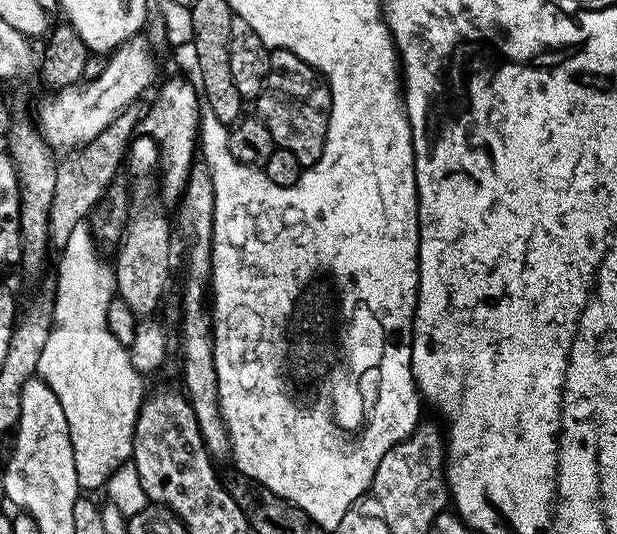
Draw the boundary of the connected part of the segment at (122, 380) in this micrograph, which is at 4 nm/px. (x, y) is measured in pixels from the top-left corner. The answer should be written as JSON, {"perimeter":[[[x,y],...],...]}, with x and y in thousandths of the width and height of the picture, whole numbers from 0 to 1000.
{"perimeter":[[[139,419],[118,427],[118,436],[107,449],[102,466],[94,468],[96,513],[89,519],[86,577],[83,582],[83,618],[79,637],[73,640],[73,657],[60,702],[92,740],[99,762],[105,768],[105,785],[112,792],[112,815],[118,830],[118,867],[125,875],[125,897],[130,918],[165,918],[173,899],[199,869],[209,863],[216,837],[216,807],[222,792],[225,766],[232,758],[235,727],[233,708],[212,678],[207,648],[198,646],[177,620],[170,582],[177,567],[190,554],[186,545],[186,507],[160,483],[157,453]]]}

